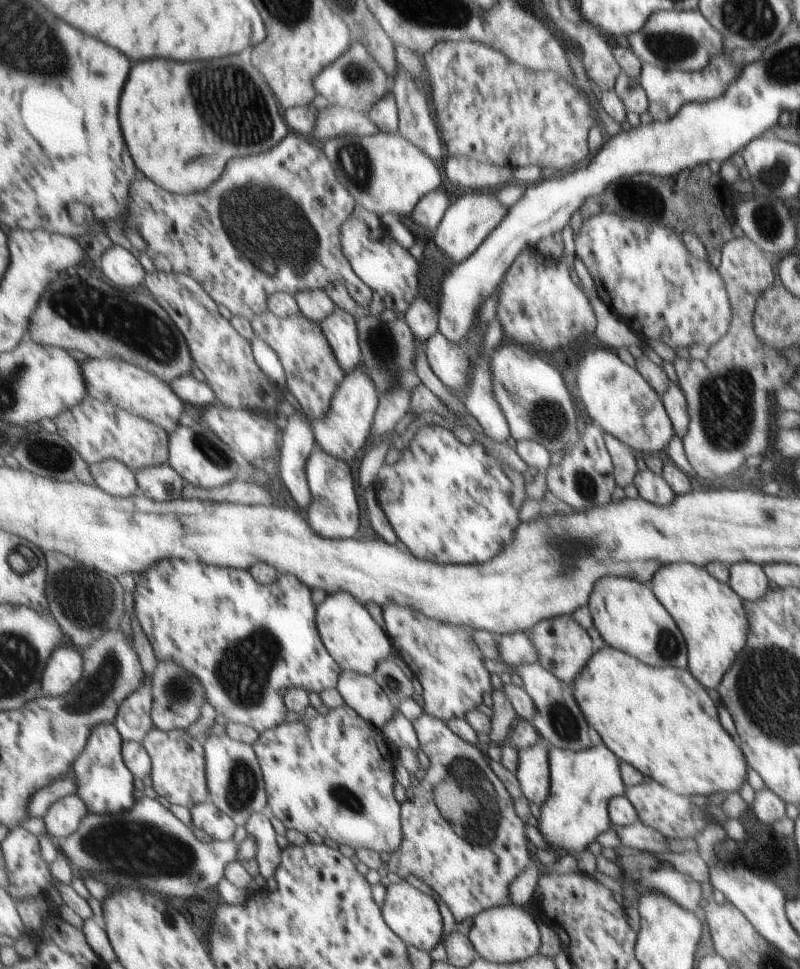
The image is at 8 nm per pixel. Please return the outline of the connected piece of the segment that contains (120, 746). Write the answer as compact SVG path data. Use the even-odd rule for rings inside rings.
M115 722L97 726L85 752L74 764L72 773L79 780L78 793L89 804L92 813L121 813L137 805L134 786L137 776L125 761L125 741Z

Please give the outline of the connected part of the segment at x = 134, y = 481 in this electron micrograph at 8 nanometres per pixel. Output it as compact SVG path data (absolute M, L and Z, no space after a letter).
M120 459L93 464L91 470L96 484L114 496L128 498L142 494L137 473Z

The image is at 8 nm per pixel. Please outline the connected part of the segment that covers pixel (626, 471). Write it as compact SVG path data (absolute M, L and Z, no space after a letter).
M603 432L603 439L613 462L613 477L616 484L622 488L633 484L634 477L639 470L637 460L632 455L633 448L607 432Z

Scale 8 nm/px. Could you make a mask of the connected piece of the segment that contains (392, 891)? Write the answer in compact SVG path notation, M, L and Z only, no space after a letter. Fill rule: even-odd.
M406 881L390 883L386 888L381 906L385 922L408 946L430 952L442 938L441 910L434 902L434 898L425 894Z

